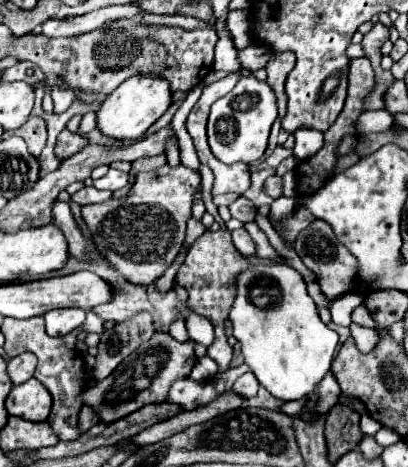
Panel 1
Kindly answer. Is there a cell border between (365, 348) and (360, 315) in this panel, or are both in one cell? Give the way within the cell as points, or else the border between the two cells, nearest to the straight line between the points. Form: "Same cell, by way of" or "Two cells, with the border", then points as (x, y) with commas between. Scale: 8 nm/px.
Two cells, with the border (351, 323), (356, 323), (360, 326), (378, 329)

